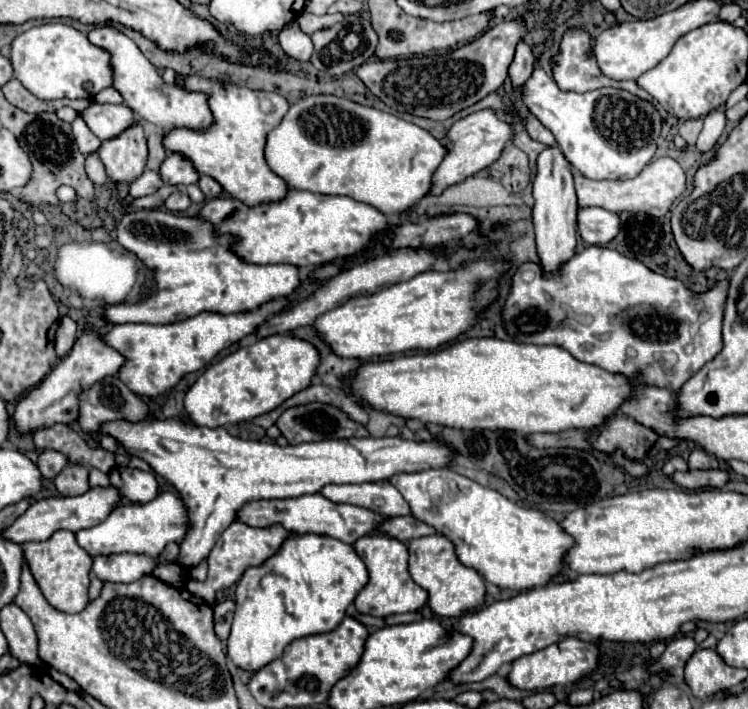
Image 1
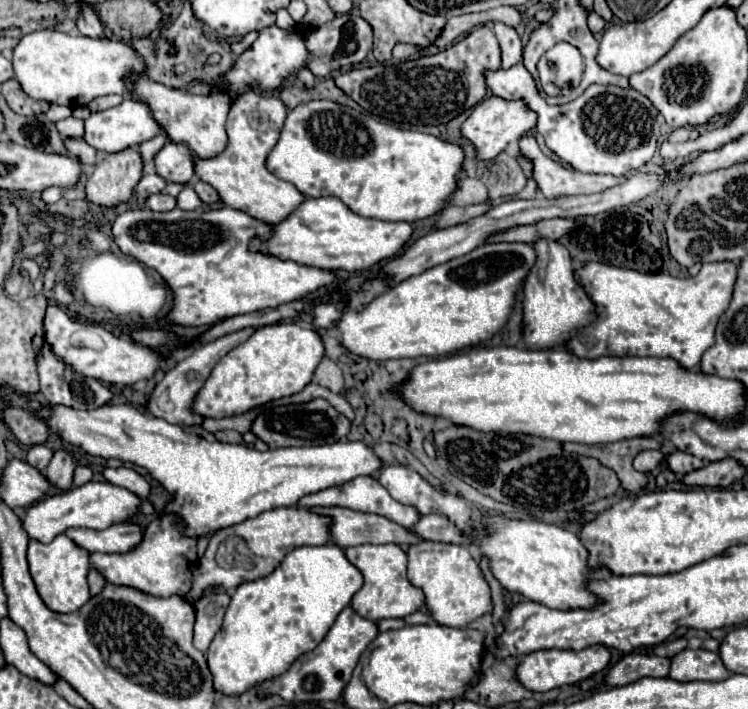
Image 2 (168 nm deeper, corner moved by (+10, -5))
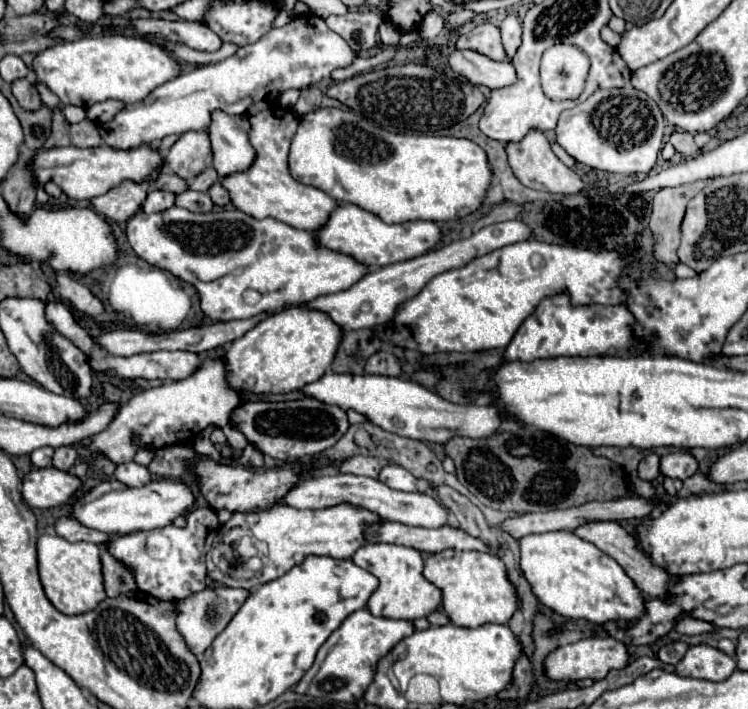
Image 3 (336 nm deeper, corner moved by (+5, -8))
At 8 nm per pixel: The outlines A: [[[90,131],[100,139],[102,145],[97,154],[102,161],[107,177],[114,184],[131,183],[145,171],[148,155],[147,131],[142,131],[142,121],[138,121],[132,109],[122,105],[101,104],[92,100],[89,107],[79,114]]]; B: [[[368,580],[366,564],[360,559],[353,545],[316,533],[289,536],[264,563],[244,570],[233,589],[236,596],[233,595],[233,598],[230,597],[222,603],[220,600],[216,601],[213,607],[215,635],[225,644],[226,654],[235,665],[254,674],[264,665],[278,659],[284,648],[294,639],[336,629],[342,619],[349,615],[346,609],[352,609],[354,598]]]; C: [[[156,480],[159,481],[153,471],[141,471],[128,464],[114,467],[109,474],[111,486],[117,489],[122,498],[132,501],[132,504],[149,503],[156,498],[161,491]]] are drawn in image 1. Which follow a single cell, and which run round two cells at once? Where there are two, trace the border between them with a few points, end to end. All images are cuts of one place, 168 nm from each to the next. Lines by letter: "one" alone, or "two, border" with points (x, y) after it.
A: two, border (138, 121), (127, 126), (112, 138), (107, 138), (102, 142)
B: two, border (233, 598), (233, 617), (225, 643)
C: one

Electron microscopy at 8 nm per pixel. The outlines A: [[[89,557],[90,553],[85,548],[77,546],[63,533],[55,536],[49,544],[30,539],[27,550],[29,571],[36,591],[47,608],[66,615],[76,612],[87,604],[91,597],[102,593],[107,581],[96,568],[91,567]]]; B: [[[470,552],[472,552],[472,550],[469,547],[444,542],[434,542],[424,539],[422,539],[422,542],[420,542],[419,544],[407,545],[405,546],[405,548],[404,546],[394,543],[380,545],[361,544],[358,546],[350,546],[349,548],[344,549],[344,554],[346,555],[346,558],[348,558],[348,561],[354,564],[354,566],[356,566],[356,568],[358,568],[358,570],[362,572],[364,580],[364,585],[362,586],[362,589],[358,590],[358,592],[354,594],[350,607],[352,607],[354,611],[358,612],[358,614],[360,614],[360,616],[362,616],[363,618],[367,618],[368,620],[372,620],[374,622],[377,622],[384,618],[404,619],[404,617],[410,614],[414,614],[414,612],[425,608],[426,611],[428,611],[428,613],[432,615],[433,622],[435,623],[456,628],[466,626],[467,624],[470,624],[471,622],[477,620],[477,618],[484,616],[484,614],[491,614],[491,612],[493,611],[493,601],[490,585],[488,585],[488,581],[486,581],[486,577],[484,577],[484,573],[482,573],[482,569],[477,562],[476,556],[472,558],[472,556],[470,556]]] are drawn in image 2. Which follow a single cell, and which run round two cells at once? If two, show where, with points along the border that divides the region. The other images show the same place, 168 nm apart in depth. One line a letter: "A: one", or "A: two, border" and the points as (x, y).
A: two, border (90, 566), (86, 581), (91, 596)
B: two, border (405, 547), (407, 555), (406, 576), (412, 584), (419, 587), (423, 592), (424, 607)

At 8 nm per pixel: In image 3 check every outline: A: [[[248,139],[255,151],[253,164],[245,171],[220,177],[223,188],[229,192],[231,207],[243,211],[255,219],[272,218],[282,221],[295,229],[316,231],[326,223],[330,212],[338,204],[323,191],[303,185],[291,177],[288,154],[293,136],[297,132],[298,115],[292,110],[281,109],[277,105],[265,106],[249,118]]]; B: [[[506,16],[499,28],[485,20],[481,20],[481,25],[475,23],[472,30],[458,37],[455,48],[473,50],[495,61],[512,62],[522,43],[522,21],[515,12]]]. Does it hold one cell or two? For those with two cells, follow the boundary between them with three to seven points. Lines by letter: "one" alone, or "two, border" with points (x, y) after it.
A: one
B: two, border (498, 28), (502, 44), (506, 59)

